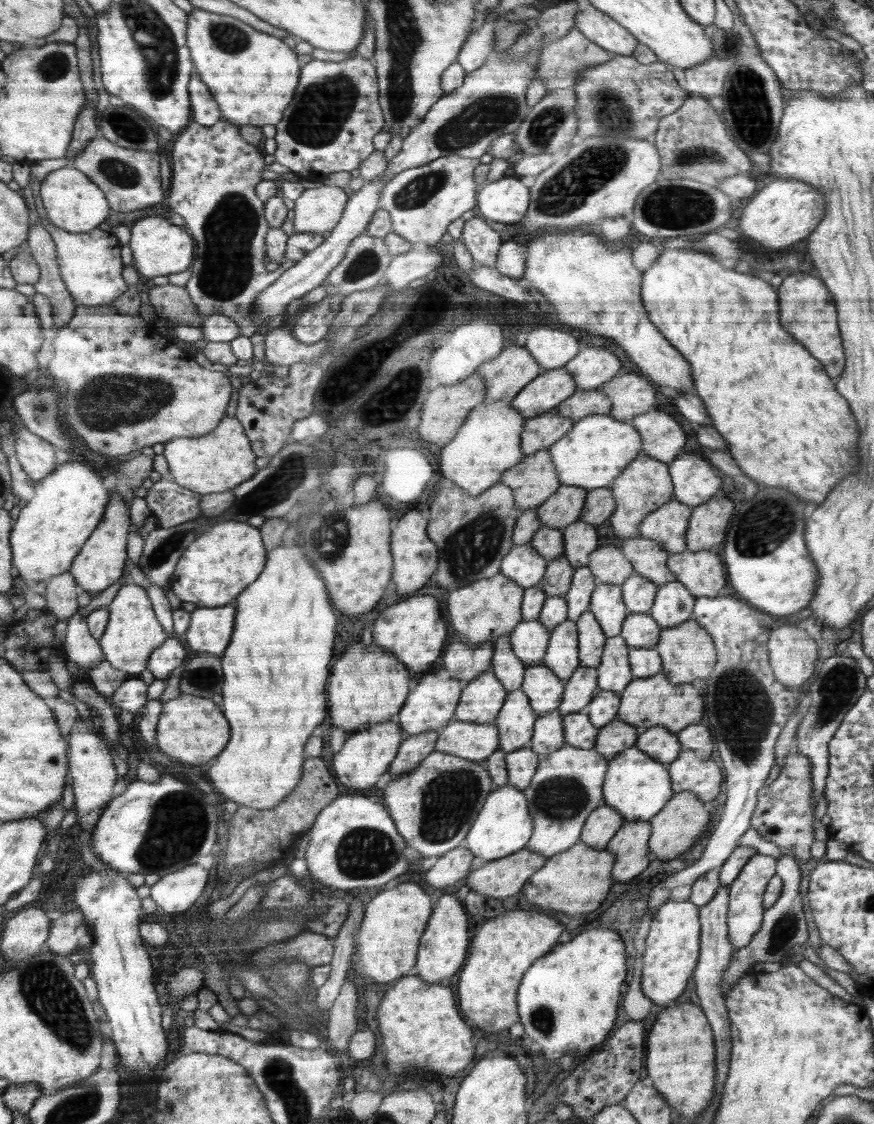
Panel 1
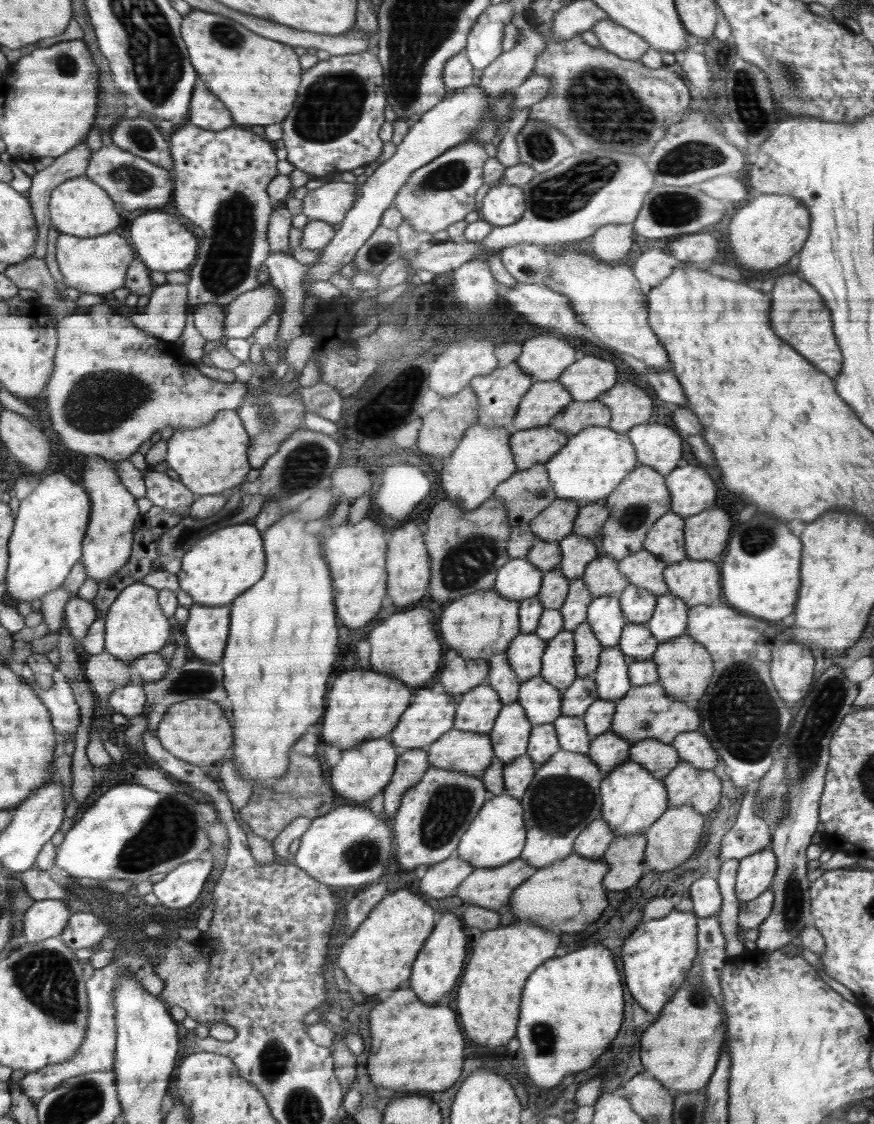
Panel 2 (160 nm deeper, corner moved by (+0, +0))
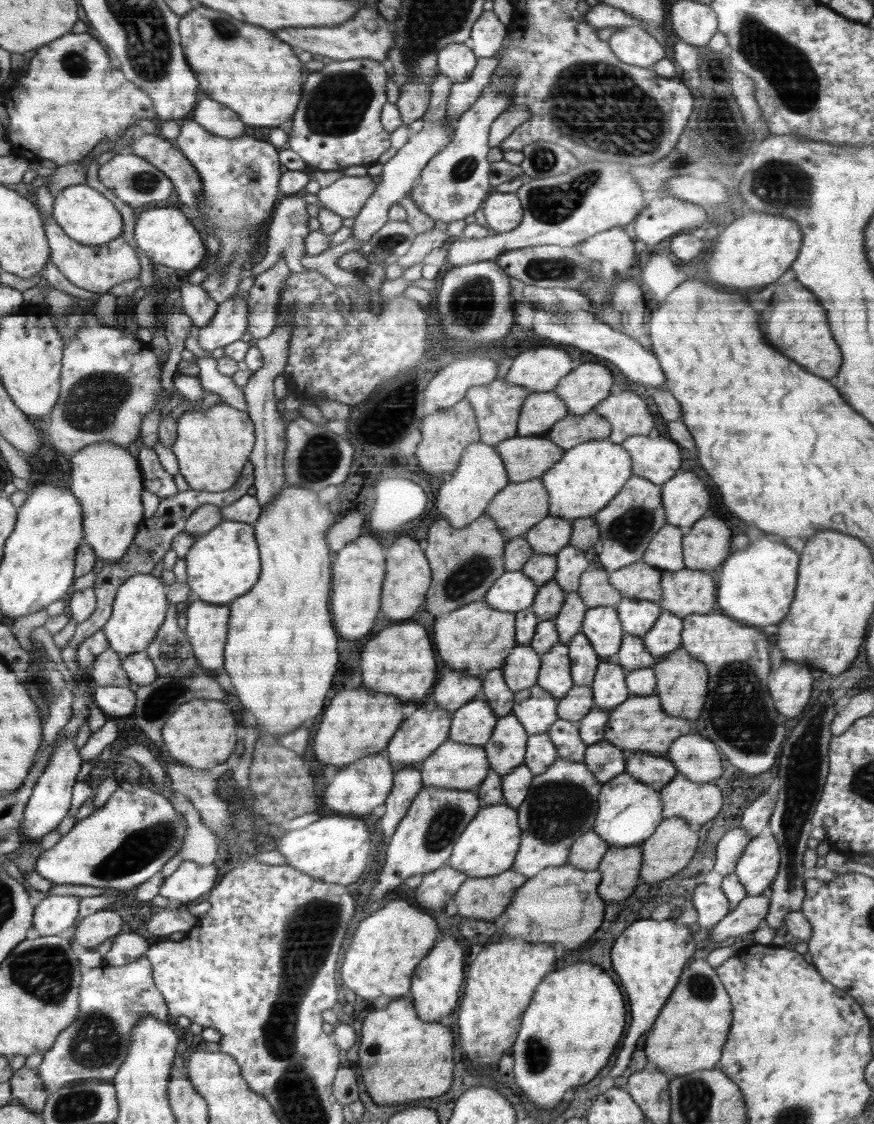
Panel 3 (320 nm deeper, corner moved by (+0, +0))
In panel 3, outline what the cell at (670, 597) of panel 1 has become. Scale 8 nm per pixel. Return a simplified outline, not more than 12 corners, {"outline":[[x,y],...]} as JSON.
{"outline":[[662,609],[642,637],[655,662],[681,647],[682,618]]}

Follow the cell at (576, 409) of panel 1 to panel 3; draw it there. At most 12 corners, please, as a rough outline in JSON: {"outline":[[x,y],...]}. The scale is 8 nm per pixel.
{"outline":[[592,410],[569,415],[546,435],[565,452],[609,439],[611,425]]}

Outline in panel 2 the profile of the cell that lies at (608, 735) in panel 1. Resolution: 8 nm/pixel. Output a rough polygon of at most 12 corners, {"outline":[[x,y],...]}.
{"outline":[[609,729],[586,754],[607,776],[630,759],[631,744]]}

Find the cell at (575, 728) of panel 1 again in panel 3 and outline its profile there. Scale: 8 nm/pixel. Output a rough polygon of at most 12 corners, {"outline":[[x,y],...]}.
{"outline":[[558,719],[547,735],[559,758],[583,762],[579,721]]}

